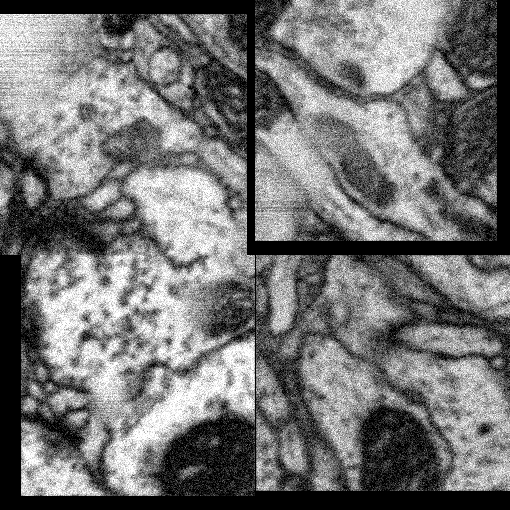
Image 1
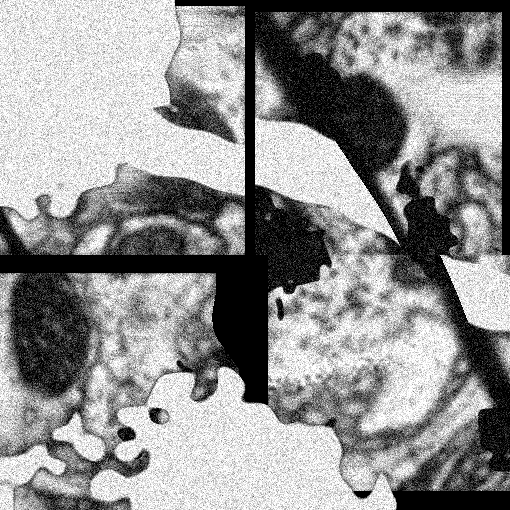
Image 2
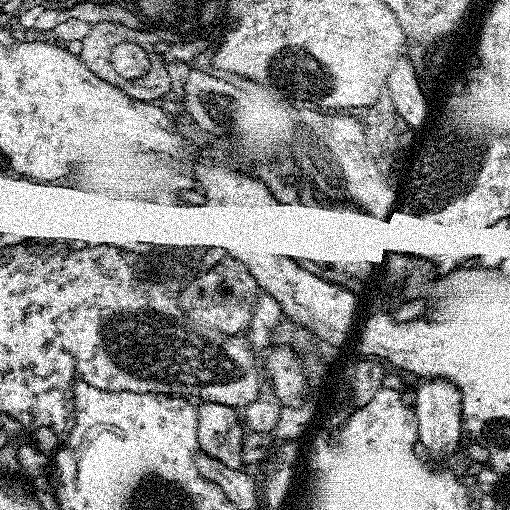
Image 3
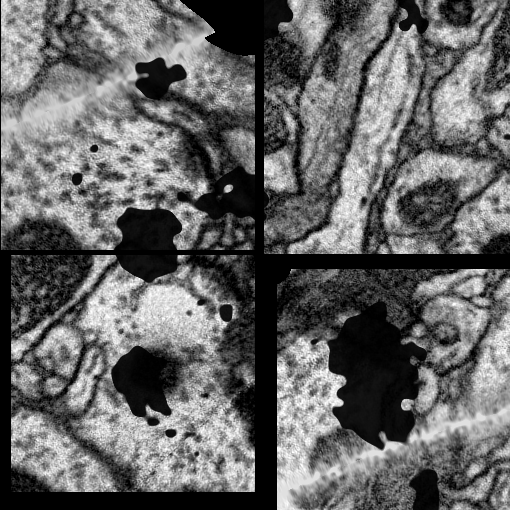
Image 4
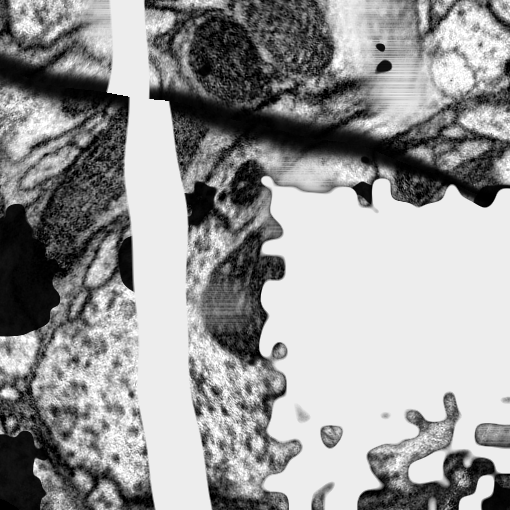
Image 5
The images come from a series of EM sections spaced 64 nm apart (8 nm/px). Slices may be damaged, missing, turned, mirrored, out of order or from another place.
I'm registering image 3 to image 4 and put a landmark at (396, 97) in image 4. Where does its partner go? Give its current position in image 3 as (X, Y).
(336, 322)

